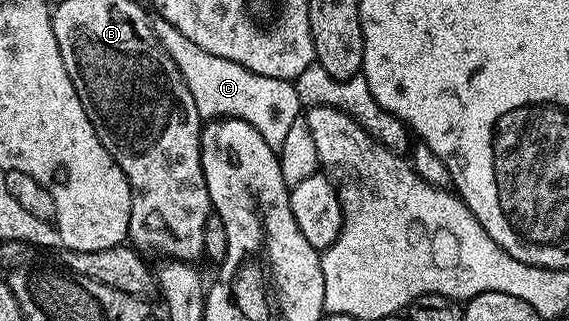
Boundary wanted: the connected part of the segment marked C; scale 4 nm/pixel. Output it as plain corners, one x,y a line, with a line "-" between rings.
160,18
154,21
153,27
159,45
167,51
169,58
173,58
173,66
177,66
185,86
189,86
189,94
193,94
193,102
204,121
220,118
244,120
261,134
261,138
265,138
265,142
269,142
271,148
279,149
293,122
301,116
301,105
292,81
255,74
228,58
209,54
181,34
177,27

